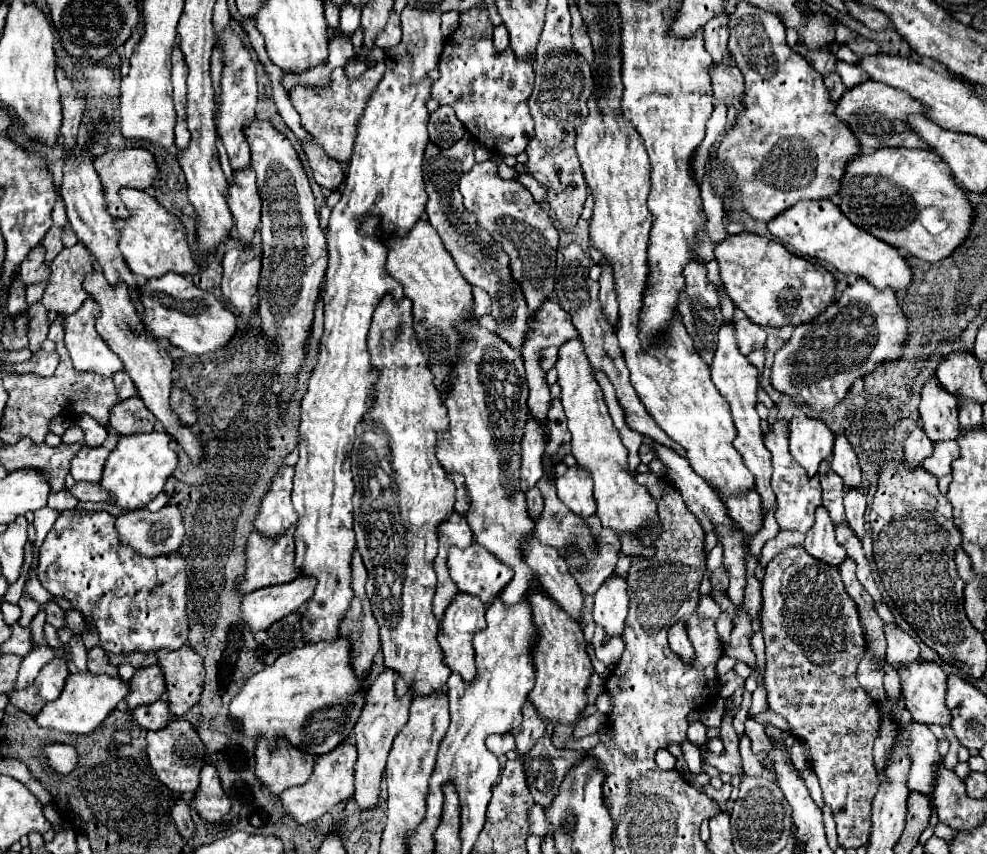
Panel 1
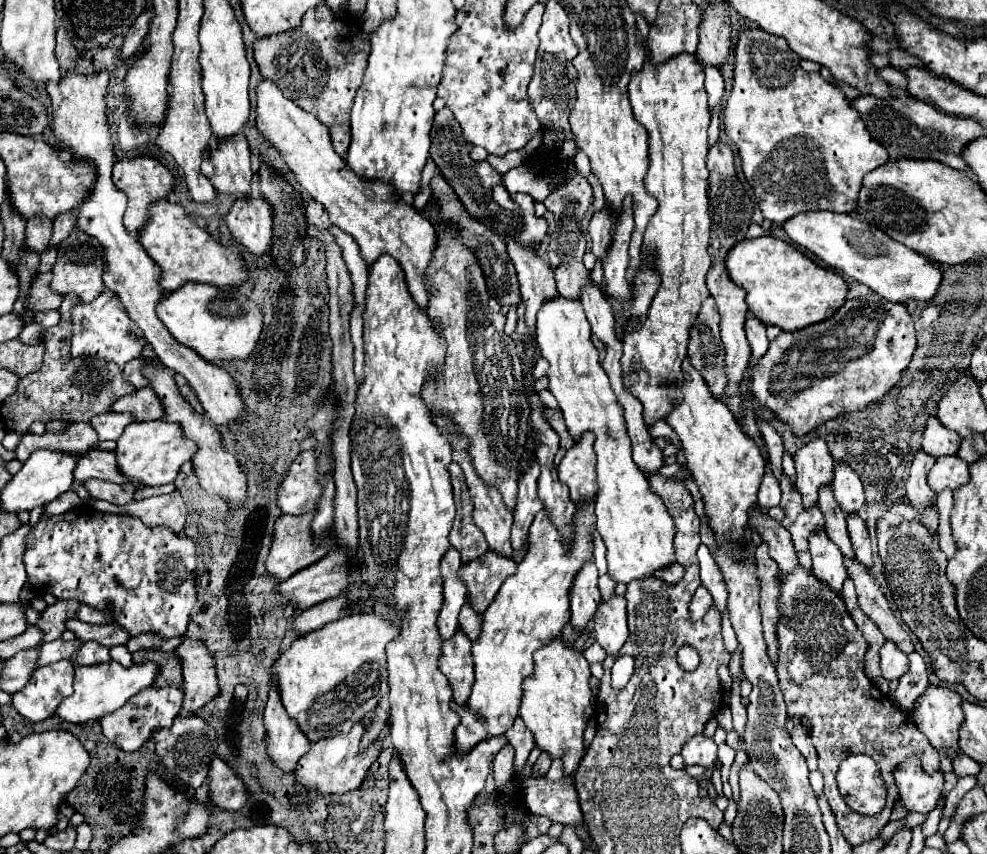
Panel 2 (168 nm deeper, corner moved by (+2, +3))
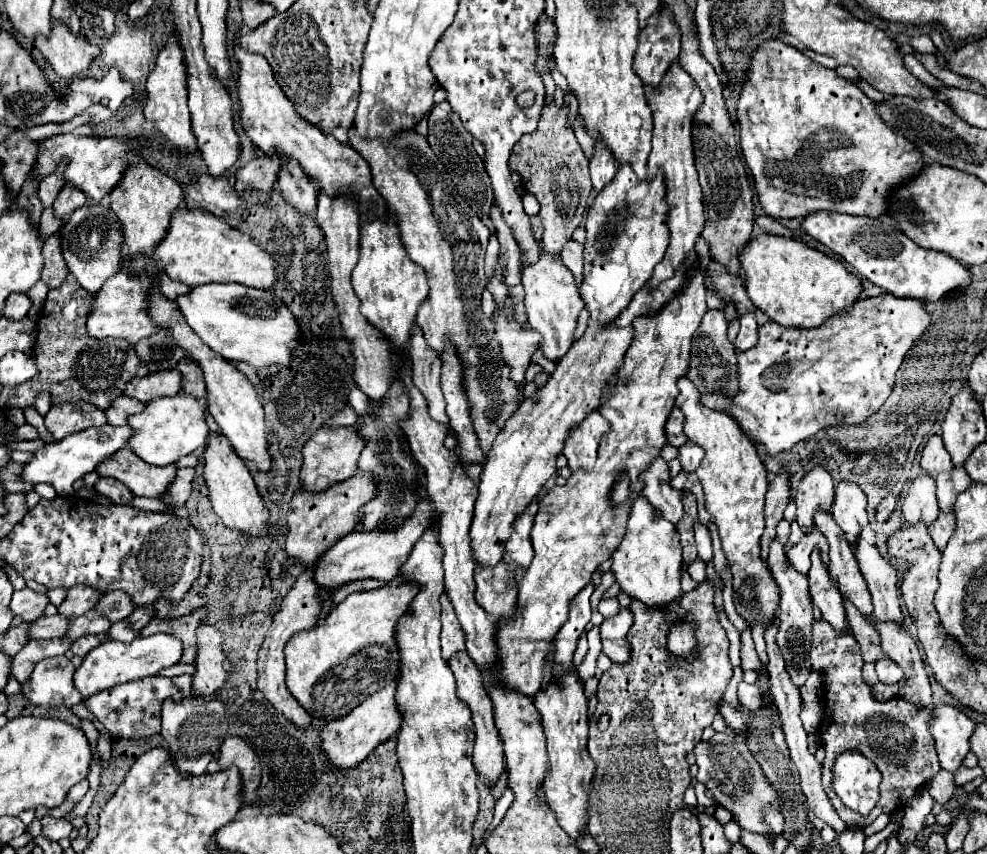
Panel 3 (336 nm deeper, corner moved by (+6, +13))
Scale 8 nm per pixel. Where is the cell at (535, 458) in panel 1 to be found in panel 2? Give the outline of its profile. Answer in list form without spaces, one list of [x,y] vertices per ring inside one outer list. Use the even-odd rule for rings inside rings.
[[[533,464],[529,472],[523,472],[519,478],[519,492],[517,492],[517,506],[513,510],[513,536],[511,544],[513,548],[521,548],[527,540],[529,526],[535,518],[535,514],[543,508],[541,500],[537,498],[537,478],[539,478],[539,464]]]

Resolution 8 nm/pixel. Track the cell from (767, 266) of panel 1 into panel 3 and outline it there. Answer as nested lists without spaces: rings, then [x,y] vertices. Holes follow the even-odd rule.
[[[757,236],[741,252],[749,300],[781,326],[817,328],[827,318],[845,312],[859,300],[861,280],[839,260],[821,254],[805,242],[783,236]]]

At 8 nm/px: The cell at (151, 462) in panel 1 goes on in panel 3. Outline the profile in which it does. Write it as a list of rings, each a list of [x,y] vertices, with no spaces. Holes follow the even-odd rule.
[[[189,394],[155,398],[145,406],[143,412],[133,414],[133,418],[129,418],[129,426],[133,428],[129,448],[147,464],[153,466],[173,464],[181,456],[187,456],[193,450],[203,448],[207,444],[209,426],[205,422],[205,416],[207,416],[207,402],[197,400]]]

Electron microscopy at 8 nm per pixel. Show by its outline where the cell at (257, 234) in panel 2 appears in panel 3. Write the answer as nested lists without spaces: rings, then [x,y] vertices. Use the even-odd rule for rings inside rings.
[[[273,156],[255,158],[235,172],[235,178],[237,178],[235,188],[239,192],[253,188],[261,194],[261,200],[265,202],[265,194],[271,192],[269,186],[273,186],[277,182],[279,166],[281,166],[281,158],[273,158]]]

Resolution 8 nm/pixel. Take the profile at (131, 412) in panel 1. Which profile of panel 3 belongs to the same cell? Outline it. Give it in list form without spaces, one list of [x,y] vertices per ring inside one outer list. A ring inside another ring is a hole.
[[[163,370],[151,372],[143,378],[133,378],[125,388],[125,394],[137,398],[141,402],[151,402],[159,396],[173,396],[181,390],[181,372],[179,370]]]

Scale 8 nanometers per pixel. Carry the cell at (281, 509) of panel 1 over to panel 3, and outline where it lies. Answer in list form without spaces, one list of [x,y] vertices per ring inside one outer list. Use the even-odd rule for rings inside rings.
[[[359,424],[353,426],[323,426],[317,430],[311,440],[303,448],[303,468],[301,482],[309,492],[321,492],[333,486],[335,482],[343,482],[357,472],[357,460],[361,450],[365,448],[365,438],[359,434]]]

